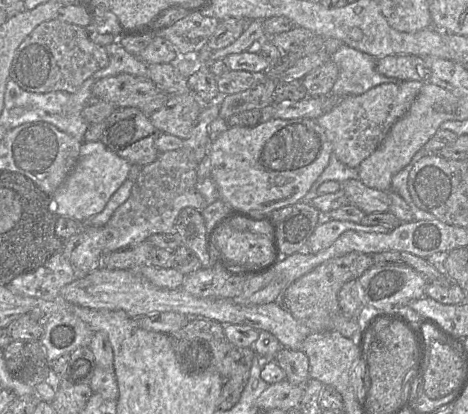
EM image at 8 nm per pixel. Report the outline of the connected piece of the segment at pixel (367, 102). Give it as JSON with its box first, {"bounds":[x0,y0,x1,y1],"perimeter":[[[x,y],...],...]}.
{"bounds":[316,80,424,168],"perimeter":[[[413,80],[380,84],[363,94],[341,98],[331,110],[318,117],[316,122],[324,129],[337,159],[348,167],[358,168],[378,148],[394,123],[408,111],[423,85],[424,82]]]}

